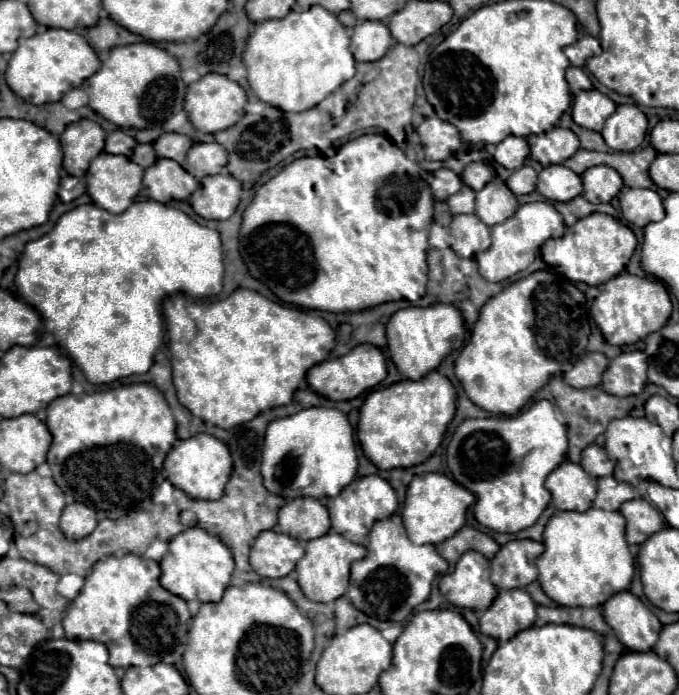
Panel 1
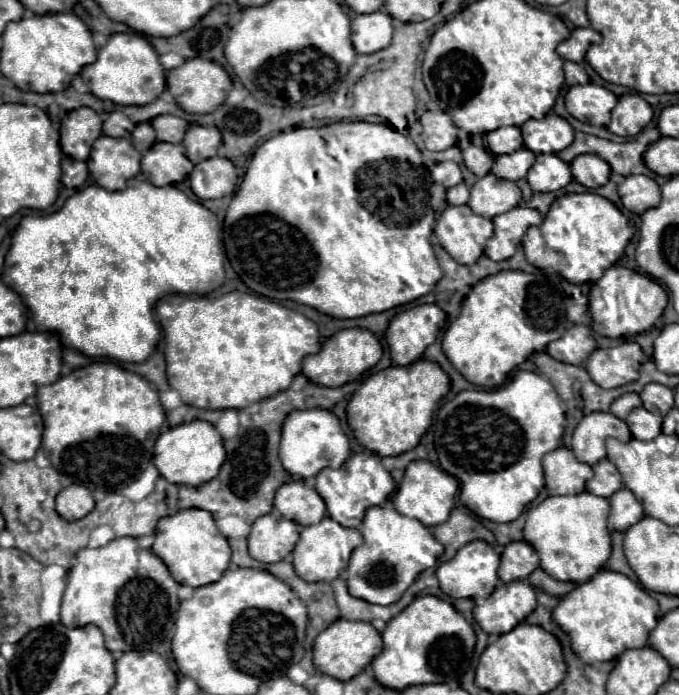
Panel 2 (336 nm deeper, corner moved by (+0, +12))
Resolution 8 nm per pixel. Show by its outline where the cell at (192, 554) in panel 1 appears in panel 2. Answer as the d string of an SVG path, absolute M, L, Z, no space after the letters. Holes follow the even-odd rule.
M200 508L180 510L174 516L160 518L152 552L164 560L176 582L188 584L192 588L218 582L230 564L228 540L218 532L212 514Z

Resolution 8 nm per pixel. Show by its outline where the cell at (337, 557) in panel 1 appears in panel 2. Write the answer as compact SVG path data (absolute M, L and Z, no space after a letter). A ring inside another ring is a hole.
M324 518L318 524L304 526L300 540L294 548L294 570L306 582L332 582L348 566L348 558L356 546L362 544L362 534L356 528L344 528L332 518Z

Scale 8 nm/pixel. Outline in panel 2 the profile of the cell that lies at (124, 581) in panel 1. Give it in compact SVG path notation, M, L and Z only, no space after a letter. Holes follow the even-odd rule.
M114 538L102 548L82 548L76 554L76 564L70 568L66 590L62 596L62 610L60 610L60 622L68 628L80 628L86 624L96 624L104 638L106 648L110 652L120 650L150 650L152 640L164 636L164 626L170 620L170 616L178 610L178 582L168 572L166 564L152 552L142 550L134 538Z

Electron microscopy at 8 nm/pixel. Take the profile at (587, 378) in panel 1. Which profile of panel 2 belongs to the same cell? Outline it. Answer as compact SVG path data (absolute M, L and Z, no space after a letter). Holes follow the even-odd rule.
M574 324L566 330L566 334L552 344L546 346L546 352L566 364L584 364L586 358L596 350L596 340L592 336L592 330L582 324Z

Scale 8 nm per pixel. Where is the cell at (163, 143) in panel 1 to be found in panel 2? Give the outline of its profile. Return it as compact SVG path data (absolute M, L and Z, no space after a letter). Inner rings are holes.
M156 116L150 120L152 128L156 130L156 140L160 142L172 142L172 144L180 144L184 138L184 132L188 130L188 122L178 118L178 116Z

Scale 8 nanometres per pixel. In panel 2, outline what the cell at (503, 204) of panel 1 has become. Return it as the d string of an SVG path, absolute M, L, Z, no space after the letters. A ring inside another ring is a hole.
M486 174L470 188L468 206L478 216L494 218L498 214L512 210L520 202L522 202L522 194L520 194L520 188L516 186L516 182L500 180L492 174Z

